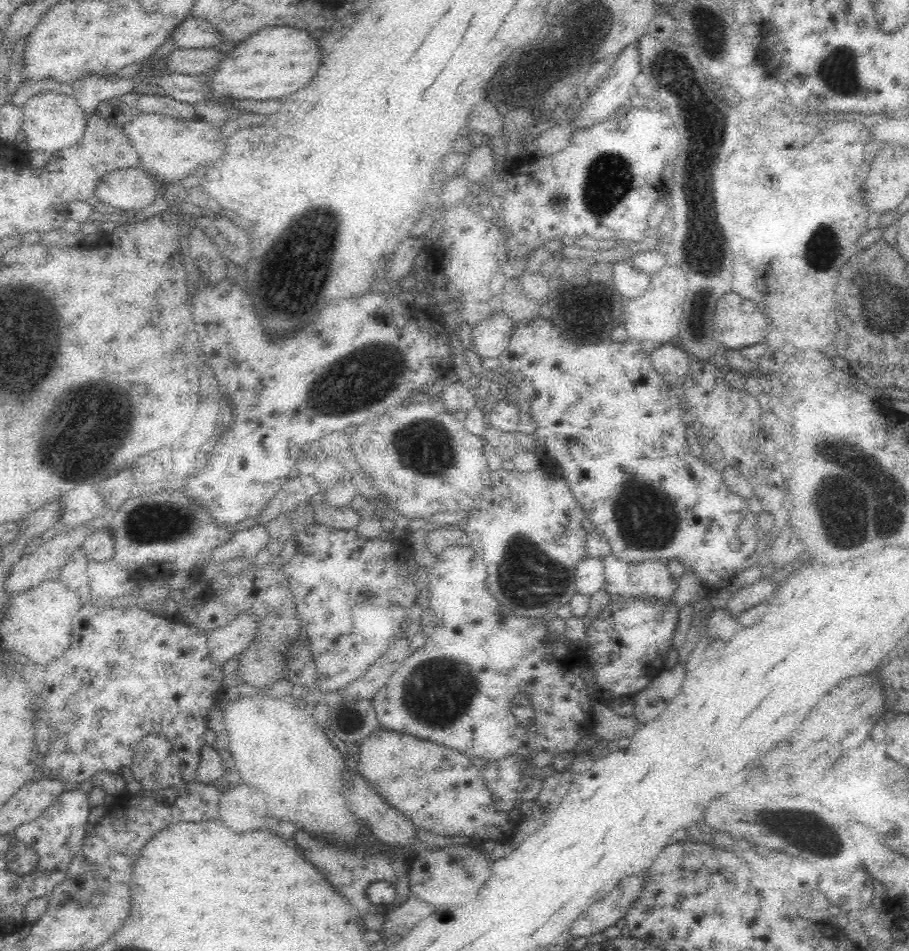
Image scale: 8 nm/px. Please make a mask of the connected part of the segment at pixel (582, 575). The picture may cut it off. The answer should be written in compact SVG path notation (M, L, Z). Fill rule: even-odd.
M586 556L580 563L577 564L577 592L599 600L604 582L605 570L603 569L602 559L599 557L592 558Z

